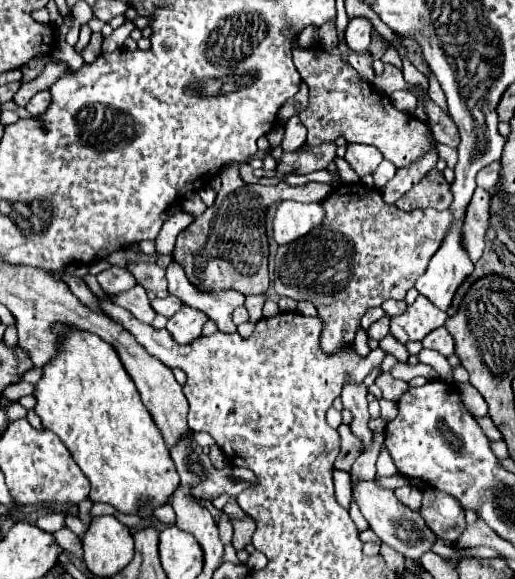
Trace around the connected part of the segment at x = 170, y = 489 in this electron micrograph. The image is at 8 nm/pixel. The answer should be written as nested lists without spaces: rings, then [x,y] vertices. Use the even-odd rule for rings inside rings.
[[[58,322],[52,324],[52,332],[58,336],[56,356],[42,368],[42,378],[38,380],[34,390],[34,410],[40,416],[42,426],[60,436],[60,440],[72,452],[76,464],[84,470],[86,478],[92,484],[92,502],[108,502],[124,514],[152,516],[152,510],[160,504],[166,504],[180,484],[164,436],[158,432],[158,426],[142,404],[140,394],[112,344],[106,344],[92,332],[82,332]]]

